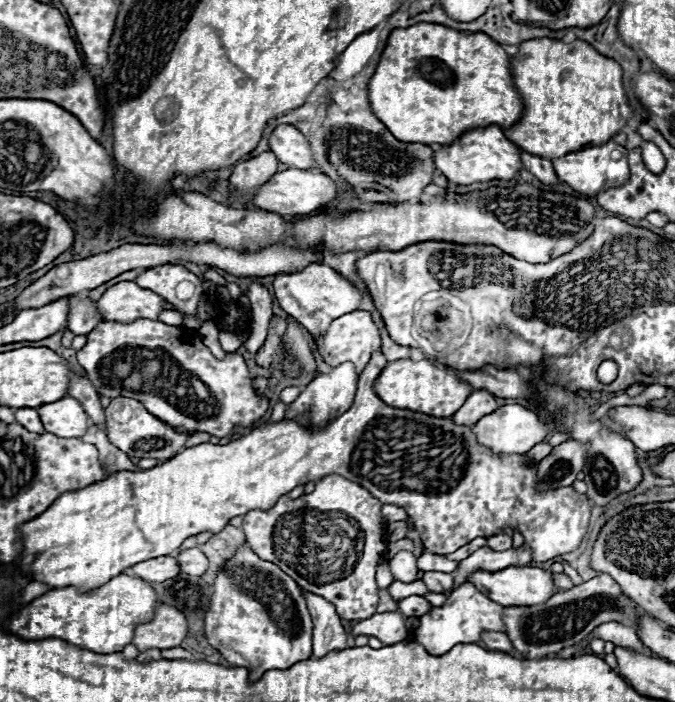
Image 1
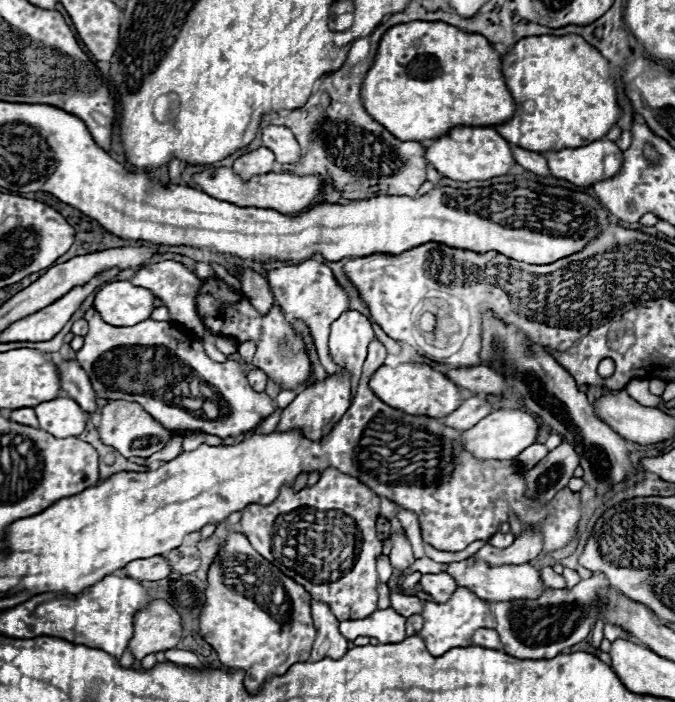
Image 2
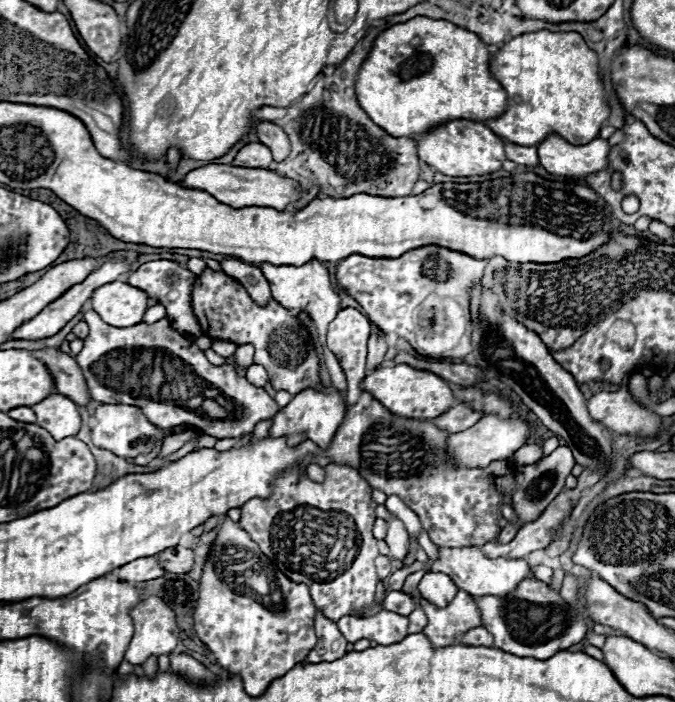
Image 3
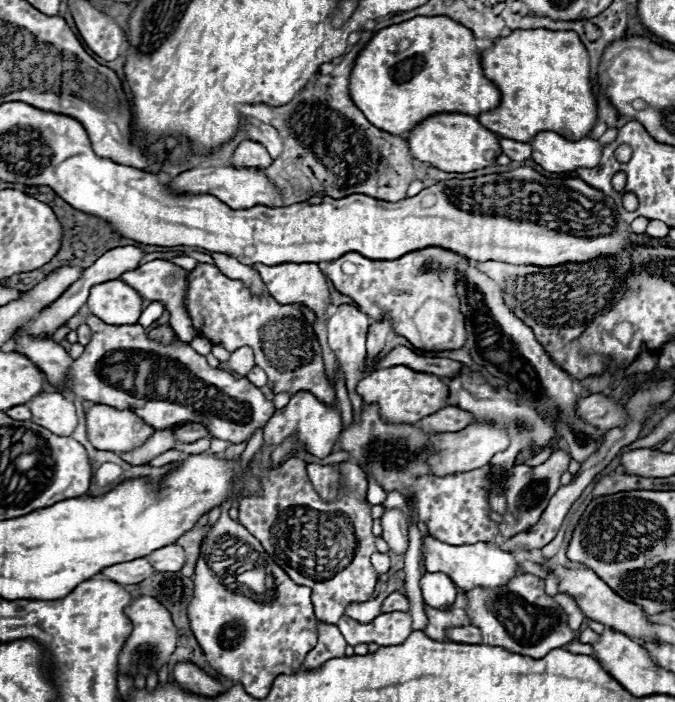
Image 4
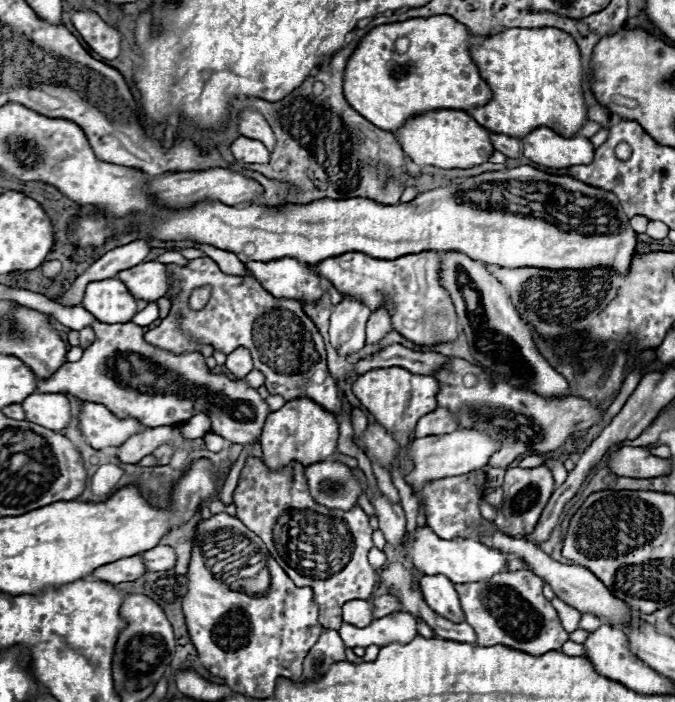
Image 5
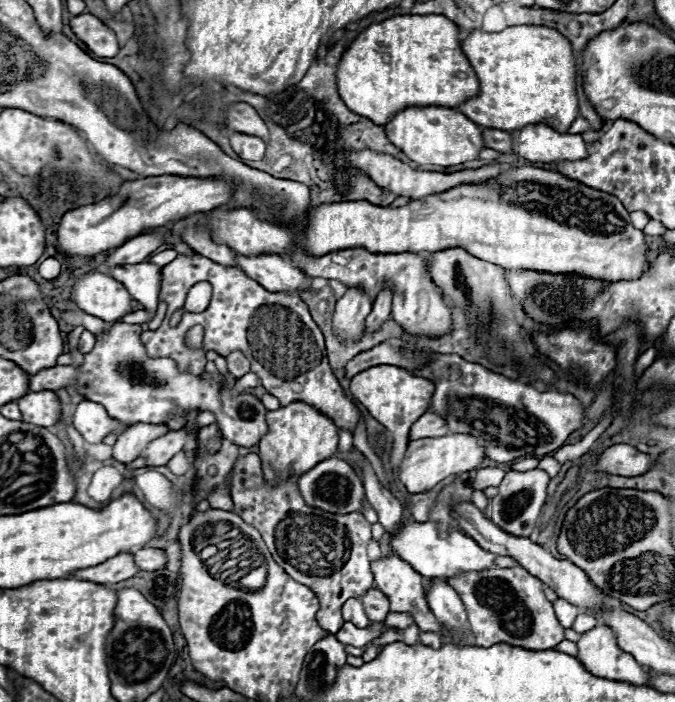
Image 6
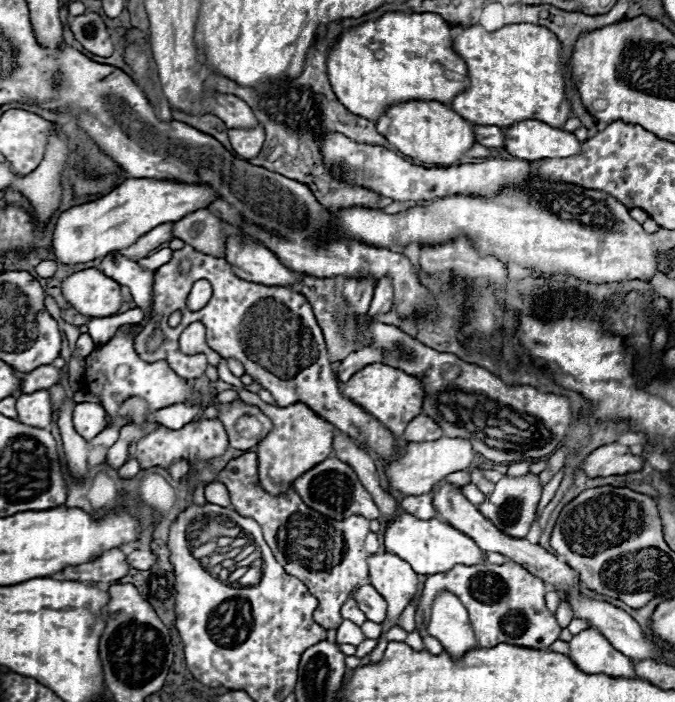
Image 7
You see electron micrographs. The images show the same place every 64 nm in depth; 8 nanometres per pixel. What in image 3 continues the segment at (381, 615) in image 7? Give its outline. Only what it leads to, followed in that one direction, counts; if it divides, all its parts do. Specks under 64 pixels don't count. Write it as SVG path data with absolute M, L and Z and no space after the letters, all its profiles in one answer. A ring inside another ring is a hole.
M394 590L394 592L388 592L386 598L384 598L384 608L386 610L392 610L392 612L398 612L402 616L410 616L416 608L412 596L400 592L400 590Z

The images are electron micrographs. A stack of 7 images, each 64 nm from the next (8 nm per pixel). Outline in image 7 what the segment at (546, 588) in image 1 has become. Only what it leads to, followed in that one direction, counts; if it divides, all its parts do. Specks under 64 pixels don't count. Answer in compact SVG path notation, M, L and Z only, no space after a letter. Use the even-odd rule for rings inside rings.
M400 514L394 522L388 524L384 532L384 544L390 554L400 556L406 560L416 574L442 574L452 570L456 564L466 564L466 566L478 566L484 564L484 552L476 546L472 538L466 534L458 532L454 526L432 518L432 520L418 520L412 514Z

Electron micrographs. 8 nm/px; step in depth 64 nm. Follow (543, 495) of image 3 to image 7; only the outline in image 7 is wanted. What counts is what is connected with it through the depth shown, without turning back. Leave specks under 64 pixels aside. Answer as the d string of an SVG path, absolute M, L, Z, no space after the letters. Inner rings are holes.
M528 472L526 476L504 476L492 494L486 496L484 504L480 504L480 512L494 524L498 526L502 532L506 532L508 536L514 538L524 538L536 518L536 508L542 496L542 482L540 482L540 474L532 474Z

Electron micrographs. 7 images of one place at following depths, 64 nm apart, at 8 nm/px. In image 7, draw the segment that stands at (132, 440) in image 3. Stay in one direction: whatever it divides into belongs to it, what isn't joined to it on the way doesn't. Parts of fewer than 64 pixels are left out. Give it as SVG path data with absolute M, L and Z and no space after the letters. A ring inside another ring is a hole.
M94 402L76 404L76 408L74 408L74 428L86 440L96 438L104 428L108 428L106 410L102 408L102 404L94 404Z

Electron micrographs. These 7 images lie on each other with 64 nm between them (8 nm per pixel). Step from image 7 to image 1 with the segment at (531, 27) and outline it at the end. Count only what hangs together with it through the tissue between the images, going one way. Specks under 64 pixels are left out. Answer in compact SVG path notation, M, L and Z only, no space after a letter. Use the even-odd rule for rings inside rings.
M552 38L526 40L520 44L518 54L512 58L512 76L526 108L518 124L514 124L504 134L524 152L530 152L540 158L556 160L570 152L578 152L586 146L606 144L618 132L622 132L626 122L634 116L634 110L624 90L624 76L620 64L602 56L584 40L574 40L570 44Z

